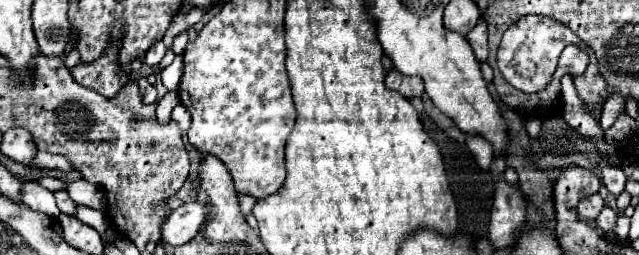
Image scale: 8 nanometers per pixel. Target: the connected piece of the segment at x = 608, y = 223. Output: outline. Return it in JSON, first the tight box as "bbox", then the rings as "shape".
{"bbox":[595,205,617,231],"shape":[[[605,205],[601,209],[601,213],[599,213],[599,217],[595,219],[597,227],[603,229],[603,231],[613,231],[615,229],[615,221],[617,221],[617,213],[609,205]]]}

